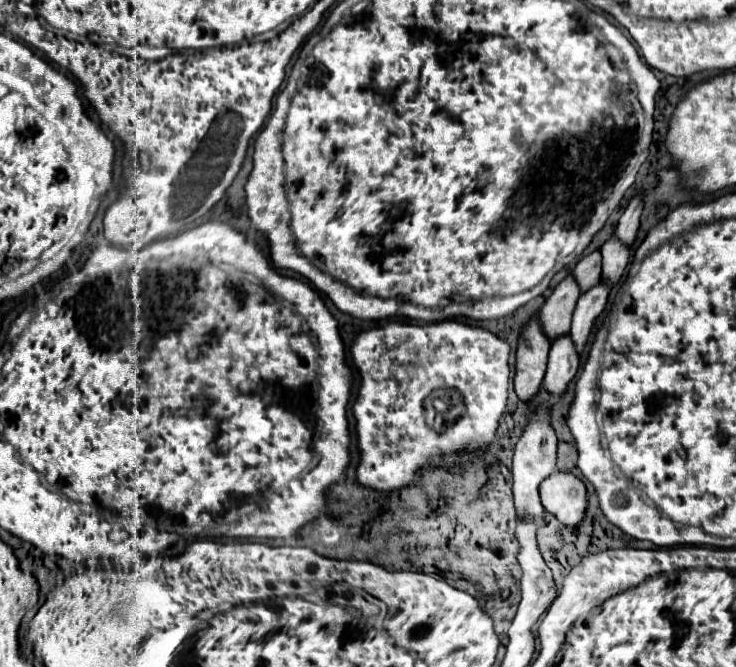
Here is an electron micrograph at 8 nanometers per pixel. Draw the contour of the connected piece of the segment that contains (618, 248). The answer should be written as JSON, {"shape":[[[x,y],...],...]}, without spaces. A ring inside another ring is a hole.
{"shape":[[[615,232],[609,236],[609,240],[601,246],[603,254],[603,272],[601,276],[609,278],[609,284],[615,286],[629,262],[629,248],[623,248],[623,242],[615,236]]]}

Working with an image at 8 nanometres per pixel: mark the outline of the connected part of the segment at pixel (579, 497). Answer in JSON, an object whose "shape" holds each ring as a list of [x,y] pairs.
{"shape":[[[555,472],[539,486],[543,508],[567,526],[573,526],[583,518],[587,508],[585,494],[585,484],[571,472]]]}

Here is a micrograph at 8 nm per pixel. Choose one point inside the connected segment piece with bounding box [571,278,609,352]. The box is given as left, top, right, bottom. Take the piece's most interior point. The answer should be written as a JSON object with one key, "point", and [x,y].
{"point":[591,304]}

